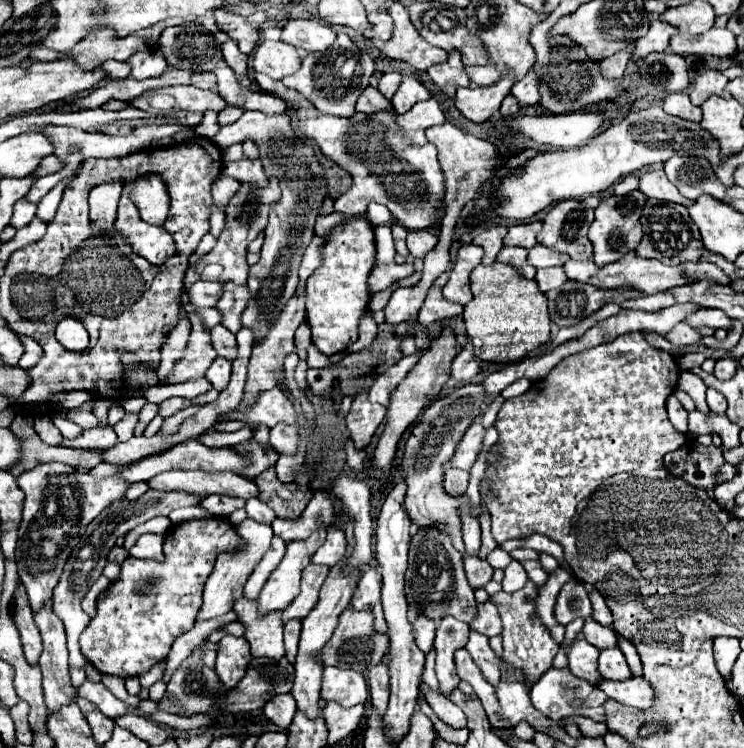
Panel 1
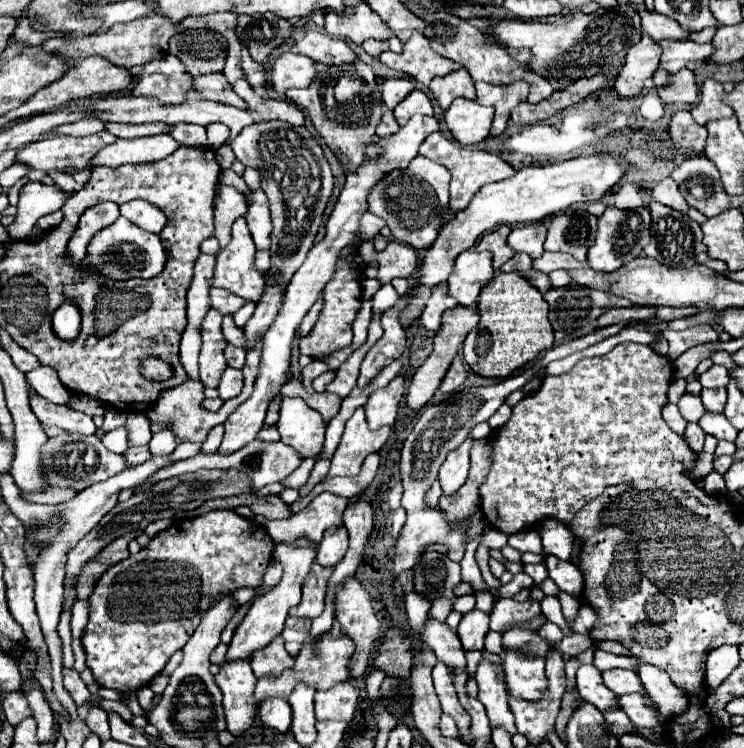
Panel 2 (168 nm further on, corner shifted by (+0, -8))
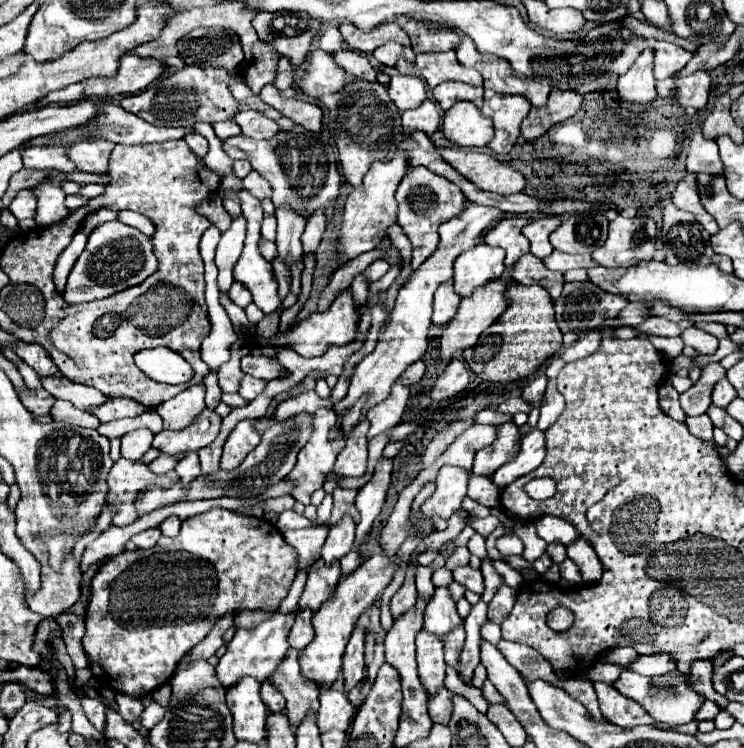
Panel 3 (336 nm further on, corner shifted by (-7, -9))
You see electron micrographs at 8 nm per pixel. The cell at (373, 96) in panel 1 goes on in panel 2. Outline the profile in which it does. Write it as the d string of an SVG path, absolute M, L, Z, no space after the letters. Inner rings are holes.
M389 109L389 111L383 113L383 117L381 117L379 125L377 125L377 137L387 137L387 135L397 133L397 131L399 131L399 125L397 125L397 121L395 121L393 111Z

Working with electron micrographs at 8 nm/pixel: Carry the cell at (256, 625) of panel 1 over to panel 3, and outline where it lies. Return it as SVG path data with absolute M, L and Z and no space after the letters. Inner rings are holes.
M290 648L286 658L280 662L278 670L270 676L274 686L284 694L286 698L286 716L290 722L290 728L296 732L300 722L306 718L308 712L318 710L318 686L308 682L300 674L298 666L298 650Z

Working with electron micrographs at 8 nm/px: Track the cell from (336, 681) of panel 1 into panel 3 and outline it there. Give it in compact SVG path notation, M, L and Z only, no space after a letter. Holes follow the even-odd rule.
M328 688L328 690L320 690L320 710L318 710L318 728L320 732L328 732L332 728L336 730L348 730L350 722L354 716L354 706L350 704L350 700L346 698L344 692Z

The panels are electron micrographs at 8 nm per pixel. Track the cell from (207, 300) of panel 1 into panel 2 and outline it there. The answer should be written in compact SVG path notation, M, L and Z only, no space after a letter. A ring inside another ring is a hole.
M211 289L209 291L211 295L211 309L219 311L219 313L235 313L243 303L245 299L243 297L237 297L225 289Z

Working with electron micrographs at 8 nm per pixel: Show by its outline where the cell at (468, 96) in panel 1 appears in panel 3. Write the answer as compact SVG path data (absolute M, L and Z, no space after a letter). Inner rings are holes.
M456 102L444 112L442 132L456 146L484 148L494 136L494 126L490 118L484 118L474 104Z

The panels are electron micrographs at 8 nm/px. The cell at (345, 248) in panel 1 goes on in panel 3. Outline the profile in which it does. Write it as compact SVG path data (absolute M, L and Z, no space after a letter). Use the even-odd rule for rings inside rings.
M344 290L326 312L310 314L308 318L298 322L298 328L292 326L290 330L272 338L272 342L268 344L272 344L274 348L292 348L304 358L316 358L316 356L322 356L332 346L342 346L342 344L352 342L356 336L356 328L358 328L358 308L352 302L350 290Z

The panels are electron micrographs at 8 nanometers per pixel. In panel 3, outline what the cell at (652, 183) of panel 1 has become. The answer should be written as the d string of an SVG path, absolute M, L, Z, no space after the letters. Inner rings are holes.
M688 174L688 178L684 178L682 182L678 182L674 194L672 194L672 202L694 214L694 218L704 226L704 230L708 234L718 234L718 224L714 222L714 218L710 218L710 214L704 210L702 202L700 202L700 196L698 196L698 178L694 174Z

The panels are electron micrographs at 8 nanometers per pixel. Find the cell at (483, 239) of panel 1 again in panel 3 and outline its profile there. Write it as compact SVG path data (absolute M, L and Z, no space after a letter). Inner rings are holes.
M504 218L484 236L486 244L500 246L506 250L506 260L504 260L506 268L518 262L518 258L524 256L530 248L528 238L522 234L522 228L526 226L526 222L528 222L526 218Z

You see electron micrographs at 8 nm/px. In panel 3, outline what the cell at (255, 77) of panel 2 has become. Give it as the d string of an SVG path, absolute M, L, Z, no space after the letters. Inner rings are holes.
M282 56L280 62L278 62L278 78L274 80L274 86L276 86L278 90L290 90L290 88L296 88L294 74L296 74L296 66L292 66L290 58Z

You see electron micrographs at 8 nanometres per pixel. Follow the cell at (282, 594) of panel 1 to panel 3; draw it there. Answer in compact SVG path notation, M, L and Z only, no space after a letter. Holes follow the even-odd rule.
M274 612L274 616L266 622L262 622L260 626L256 626L254 630L236 630L234 638L230 640L230 644L226 646L226 654L220 658L216 666L216 678L224 688L230 688L234 684L238 684L242 678L252 676L258 682L264 682L272 676L272 672L278 668L278 664L282 662L282 658L286 656L288 646L288 632L292 628L294 616L282 616L280 612Z

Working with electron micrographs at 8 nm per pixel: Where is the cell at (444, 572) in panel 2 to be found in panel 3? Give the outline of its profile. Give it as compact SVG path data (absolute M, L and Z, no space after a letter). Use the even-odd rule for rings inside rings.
M456 548L454 554L446 560L446 568L454 570L456 566L466 566L466 564L469 564L470 556L471 553L468 548Z

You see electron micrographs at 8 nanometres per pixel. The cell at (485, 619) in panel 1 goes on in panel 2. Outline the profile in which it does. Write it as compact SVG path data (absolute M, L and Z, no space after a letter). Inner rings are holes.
M473 609L463 615L457 635L463 643L463 649L483 651L483 641L485 641L487 631L489 631L489 615L479 609Z

